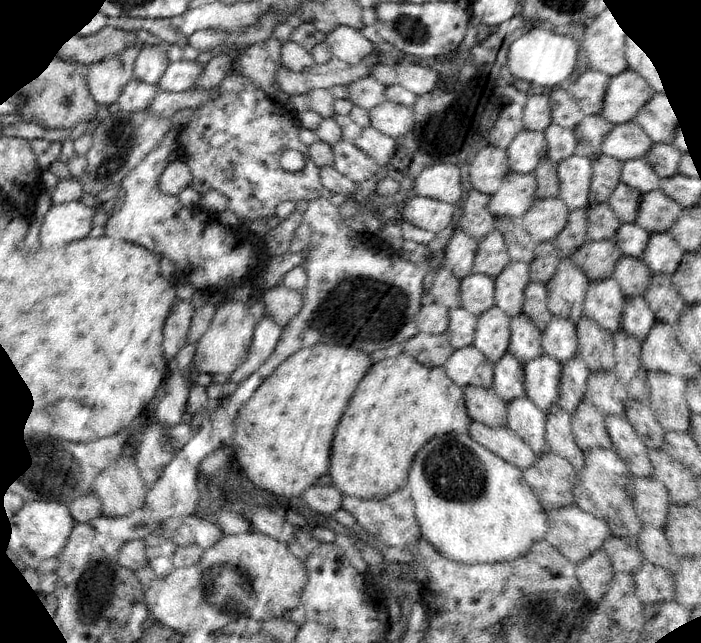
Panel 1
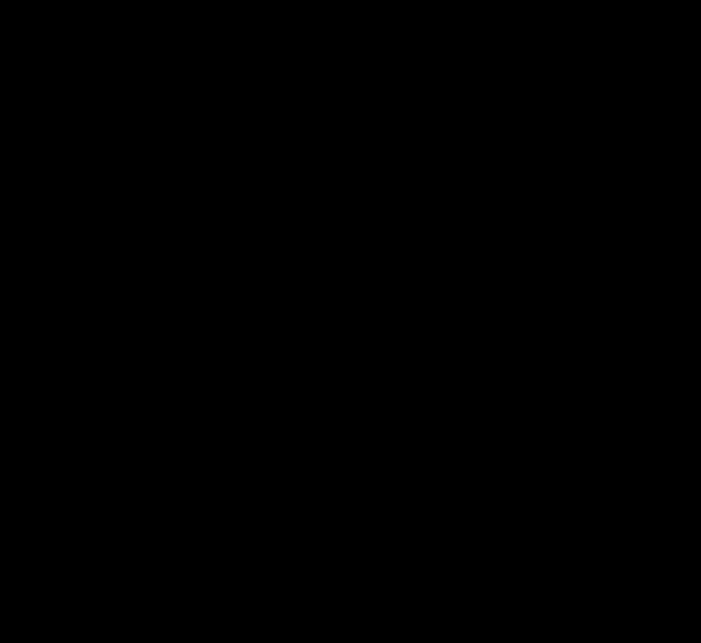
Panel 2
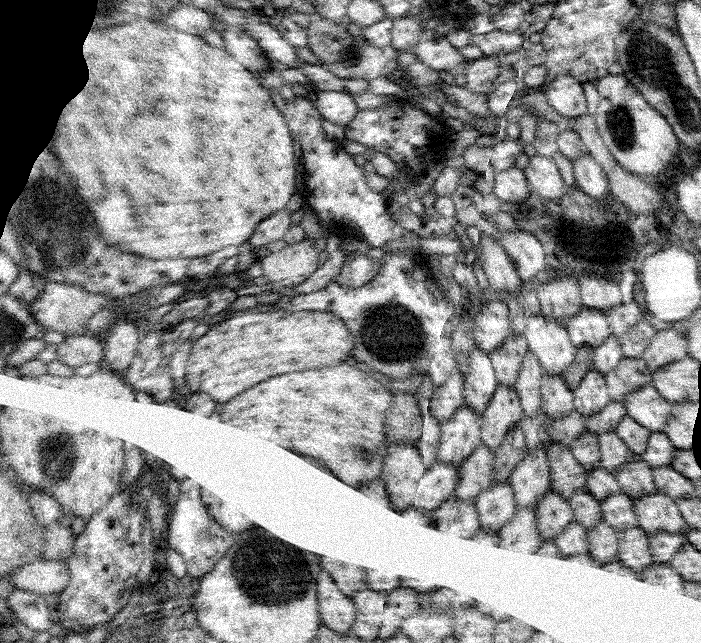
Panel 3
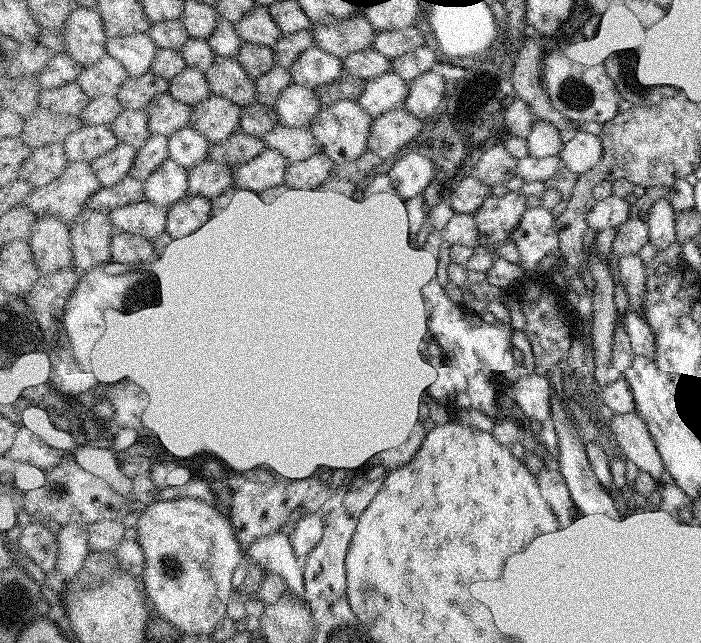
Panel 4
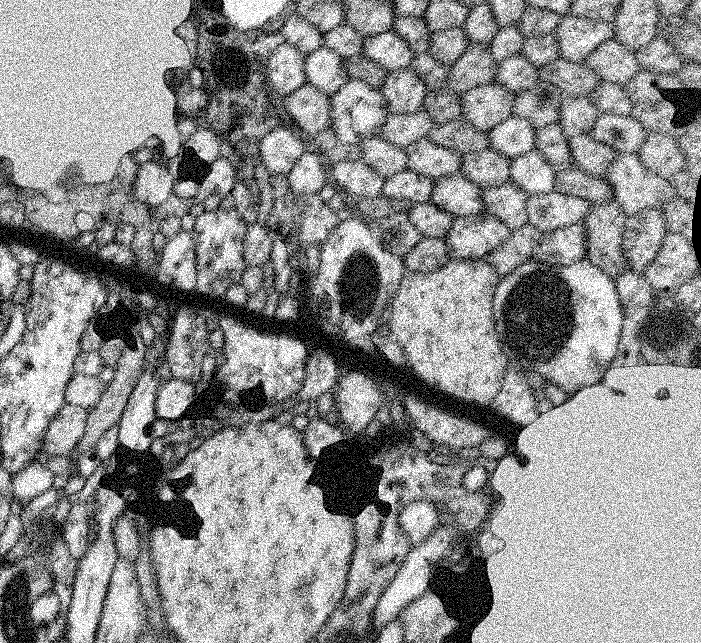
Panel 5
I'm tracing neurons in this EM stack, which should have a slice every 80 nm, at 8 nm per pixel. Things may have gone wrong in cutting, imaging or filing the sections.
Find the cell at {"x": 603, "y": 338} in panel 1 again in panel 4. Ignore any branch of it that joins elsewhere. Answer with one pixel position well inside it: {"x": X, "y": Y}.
{"x": 165, "y": 116}

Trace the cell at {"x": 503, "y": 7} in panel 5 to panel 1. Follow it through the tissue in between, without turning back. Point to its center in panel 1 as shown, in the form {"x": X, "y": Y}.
{"x": 660, "y": 253}

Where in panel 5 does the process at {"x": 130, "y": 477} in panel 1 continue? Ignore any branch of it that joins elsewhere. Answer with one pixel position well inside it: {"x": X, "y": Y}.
{"x": 430, "y": 620}

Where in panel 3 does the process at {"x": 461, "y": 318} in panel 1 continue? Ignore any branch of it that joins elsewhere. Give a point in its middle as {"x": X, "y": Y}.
{"x": 442, "y": 404}

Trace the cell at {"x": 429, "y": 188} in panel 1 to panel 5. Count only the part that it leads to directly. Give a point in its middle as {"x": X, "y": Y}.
{"x": 278, "y": 154}

